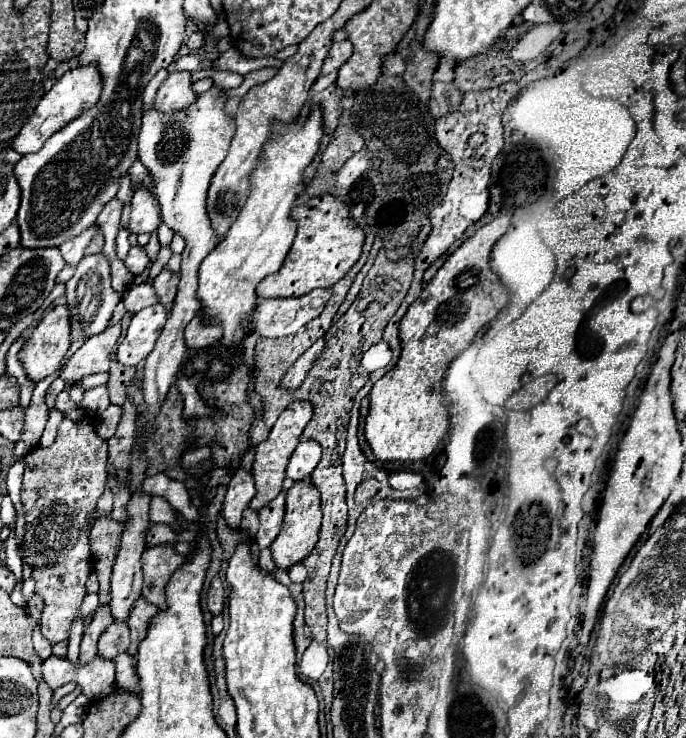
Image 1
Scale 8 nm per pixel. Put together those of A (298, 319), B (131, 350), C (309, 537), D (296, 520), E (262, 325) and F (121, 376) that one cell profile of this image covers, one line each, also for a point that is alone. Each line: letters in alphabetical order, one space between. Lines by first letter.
A E
B
C D
F

